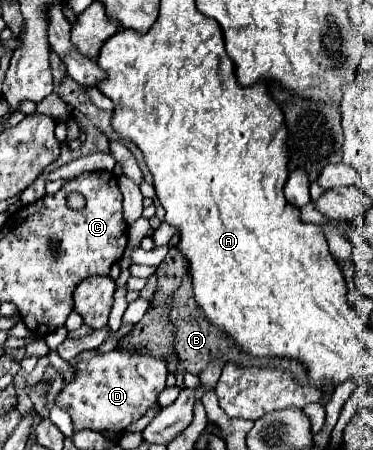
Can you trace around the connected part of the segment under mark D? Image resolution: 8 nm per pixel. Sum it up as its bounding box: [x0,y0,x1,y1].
[55,348,165,434]

